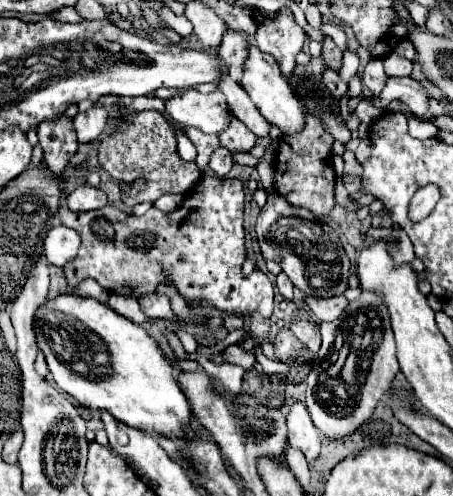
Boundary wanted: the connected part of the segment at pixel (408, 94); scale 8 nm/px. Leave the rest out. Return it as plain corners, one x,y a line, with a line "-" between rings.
410,76
388,78
384,90
378,96
372,96
370,104
374,108
382,108
384,110
392,100
402,100
414,112
414,116
420,118
420,120
424,120
424,122
430,122
430,120
436,118
432,114
432,110
428,108
430,96
428,96
424,84
412,80

